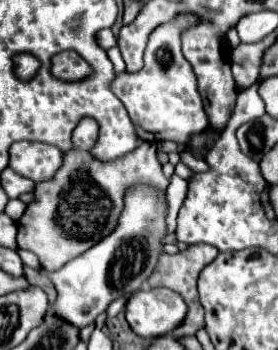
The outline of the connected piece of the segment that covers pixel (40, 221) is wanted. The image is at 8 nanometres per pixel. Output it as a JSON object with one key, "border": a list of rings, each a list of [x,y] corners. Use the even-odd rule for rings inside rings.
{"border":[[[83,118],[73,130],[73,148],[63,152],[63,164],[53,178],[37,182],[33,202],[27,204],[23,216],[17,220],[17,246],[37,254],[47,272],[59,270],[75,256],[83,254],[105,234],[113,232],[123,206],[123,192],[129,184],[149,182],[159,190],[167,188],[167,178],[155,156],[157,144],[141,142],[135,150],[115,158],[99,160],[91,154],[99,138],[99,124],[93,118]]]}

